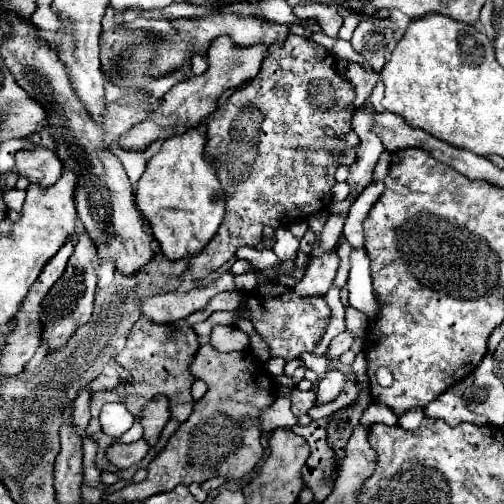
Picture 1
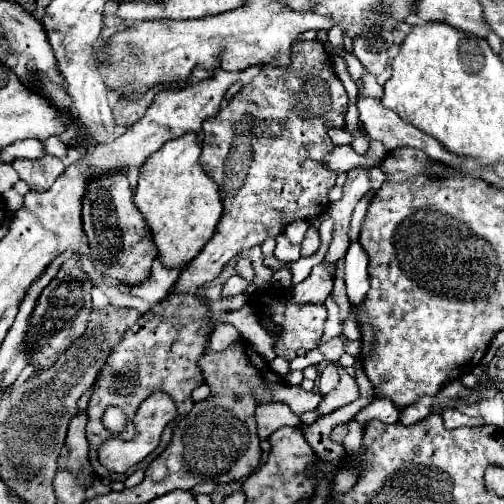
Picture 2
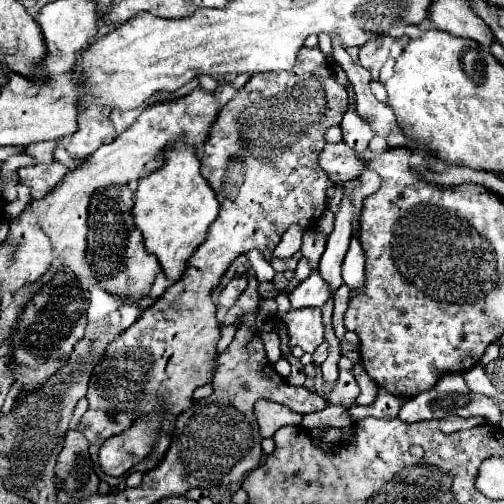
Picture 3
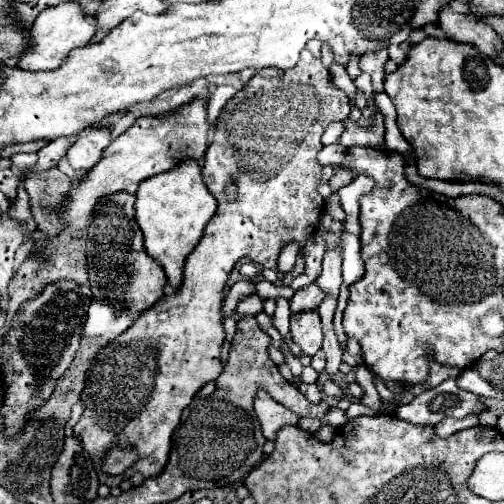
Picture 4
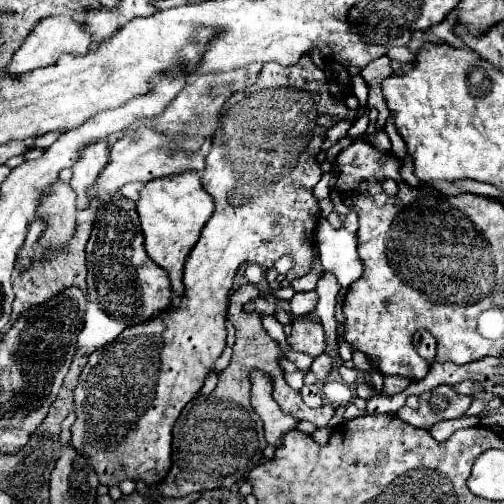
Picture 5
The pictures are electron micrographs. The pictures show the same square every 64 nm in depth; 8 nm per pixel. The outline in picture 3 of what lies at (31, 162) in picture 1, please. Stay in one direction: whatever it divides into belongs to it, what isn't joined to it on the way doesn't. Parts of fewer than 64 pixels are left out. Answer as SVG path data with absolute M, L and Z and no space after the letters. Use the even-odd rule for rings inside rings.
M52 160L48 164L36 164L36 166L24 166L18 170L20 182L30 188L32 198L44 198L68 172L64 164L58 160Z

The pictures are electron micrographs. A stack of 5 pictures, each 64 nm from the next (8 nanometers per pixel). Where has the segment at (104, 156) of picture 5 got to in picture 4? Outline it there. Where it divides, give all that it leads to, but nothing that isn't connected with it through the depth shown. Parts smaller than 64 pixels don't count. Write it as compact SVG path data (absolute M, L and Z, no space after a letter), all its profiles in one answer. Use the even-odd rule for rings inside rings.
M92 124L78 134L78 140L68 148L68 154L66 154L78 178L84 176L88 168L92 168L92 164L96 164L96 160L100 158L100 152L110 142L112 142L112 132L100 124Z

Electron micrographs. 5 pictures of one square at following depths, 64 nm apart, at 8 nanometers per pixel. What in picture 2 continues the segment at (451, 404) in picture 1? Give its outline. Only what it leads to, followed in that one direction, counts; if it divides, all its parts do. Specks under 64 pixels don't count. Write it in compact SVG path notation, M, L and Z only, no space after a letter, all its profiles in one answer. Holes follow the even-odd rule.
M444 408L442 410L442 418L444 418L444 426L450 428L450 430L458 428L458 426L482 426L484 424L482 418L466 416L460 410L456 410L456 408Z

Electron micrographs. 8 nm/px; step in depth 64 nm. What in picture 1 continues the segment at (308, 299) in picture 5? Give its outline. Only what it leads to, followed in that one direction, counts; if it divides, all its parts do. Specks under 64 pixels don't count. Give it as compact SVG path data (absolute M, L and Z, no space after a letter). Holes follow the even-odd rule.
M316 242L312 252L310 252L310 258L312 260L304 272L304 278L294 288L302 296L326 294L328 288L332 286L332 280L336 276L338 266L340 266L340 256L334 248L322 250L322 246L318 246L318 242Z

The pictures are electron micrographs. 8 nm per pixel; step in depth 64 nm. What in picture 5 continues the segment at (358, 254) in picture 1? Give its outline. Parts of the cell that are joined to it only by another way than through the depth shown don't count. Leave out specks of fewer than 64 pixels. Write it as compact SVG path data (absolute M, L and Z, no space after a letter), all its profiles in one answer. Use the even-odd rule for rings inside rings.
M320 218L320 224L316 228L316 248L320 252L320 260L322 260L324 270L334 272L342 286L348 288L354 280L358 280L362 276L362 262L358 258L358 238L356 238L356 234L350 234L346 228L334 230L328 222L322 224L322 218Z

